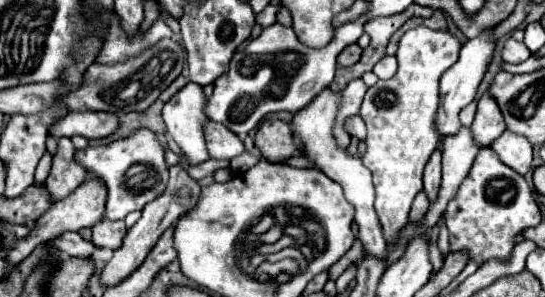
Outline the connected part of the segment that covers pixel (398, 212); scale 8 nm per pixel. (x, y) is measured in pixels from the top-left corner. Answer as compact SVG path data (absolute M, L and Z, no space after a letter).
M413 28L405 32L399 40L399 48L395 54L399 62L397 74L389 80L379 80L373 88L369 88L359 108L359 116L363 118L367 126L367 138L365 138L367 150L361 156L361 162L373 174L375 212L379 216L387 244L395 244L399 240L401 230L407 228L409 224L411 202L423 190L423 168L439 142L439 134L435 130L435 114L439 106L439 78L447 68L451 68L457 62L459 50L461 50L461 44L449 32L429 30L429 28Z

